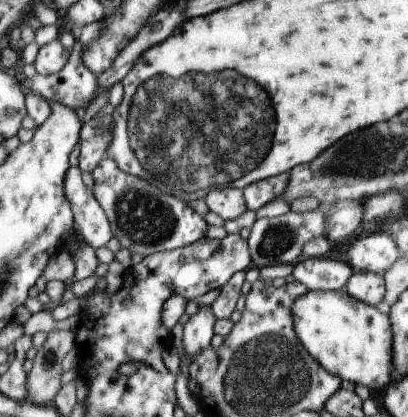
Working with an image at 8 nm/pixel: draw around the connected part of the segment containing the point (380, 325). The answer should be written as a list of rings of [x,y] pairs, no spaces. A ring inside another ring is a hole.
[[[310,291],[292,303],[293,327],[306,351],[322,366],[355,386],[384,390],[392,376],[392,327],[389,314],[340,291]]]

